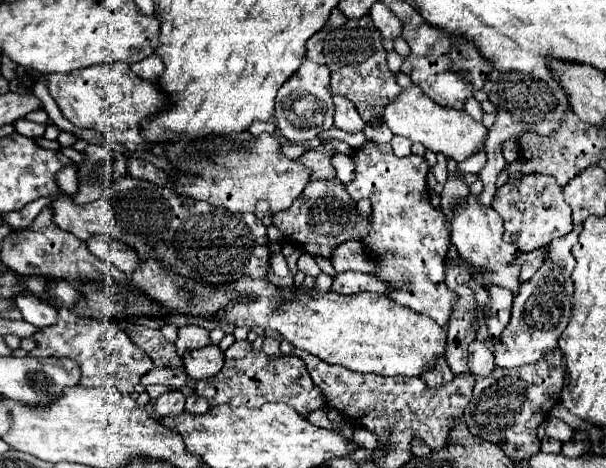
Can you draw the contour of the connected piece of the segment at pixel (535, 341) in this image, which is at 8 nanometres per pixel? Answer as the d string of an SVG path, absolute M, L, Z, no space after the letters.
M575 226L573 232L569 232L565 238L553 240L549 244L551 248L549 258L543 262L537 274L527 284L521 286L519 294L513 300L511 320L499 336L499 344L491 348L495 354L495 366L517 368L517 366L533 364L539 358L543 358L547 350L557 348L557 340L565 330L571 314L571 294L573 294L571 272L575 268L575 258L571 254L571 248L577 242L579 232L581 226Z

